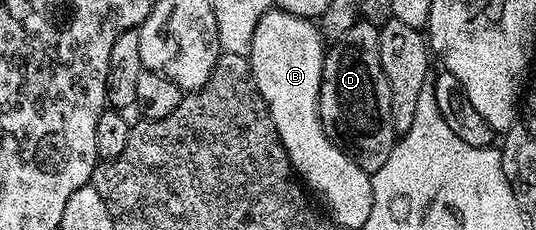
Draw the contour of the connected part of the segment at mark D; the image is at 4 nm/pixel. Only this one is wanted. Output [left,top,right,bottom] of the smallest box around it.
[320,20,398,175]

